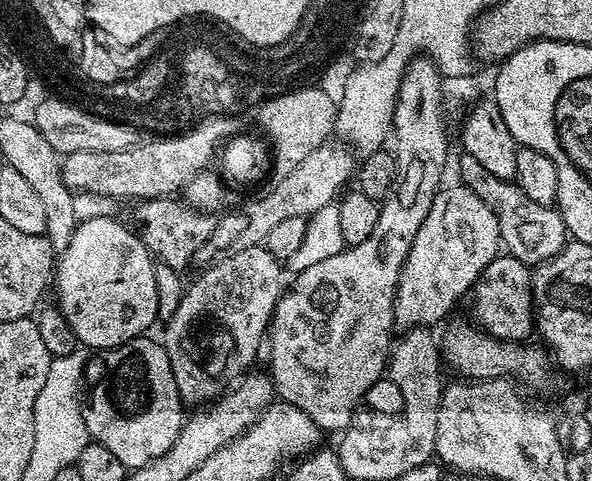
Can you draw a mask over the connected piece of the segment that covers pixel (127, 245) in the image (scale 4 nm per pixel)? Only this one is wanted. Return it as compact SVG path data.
M110 216L78 221L70 244L55 262L55 305L74 330L78 343L94 351L110 350L113 346L121 346L133 338L140 338L152 322L158 321L153 271L155 259L142 244L140 237L115 219Z

